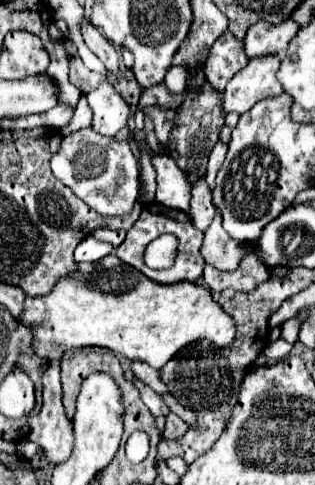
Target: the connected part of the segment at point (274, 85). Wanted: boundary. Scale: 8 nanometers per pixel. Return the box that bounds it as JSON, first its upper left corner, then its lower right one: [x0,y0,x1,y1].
[223,55,283,115]

